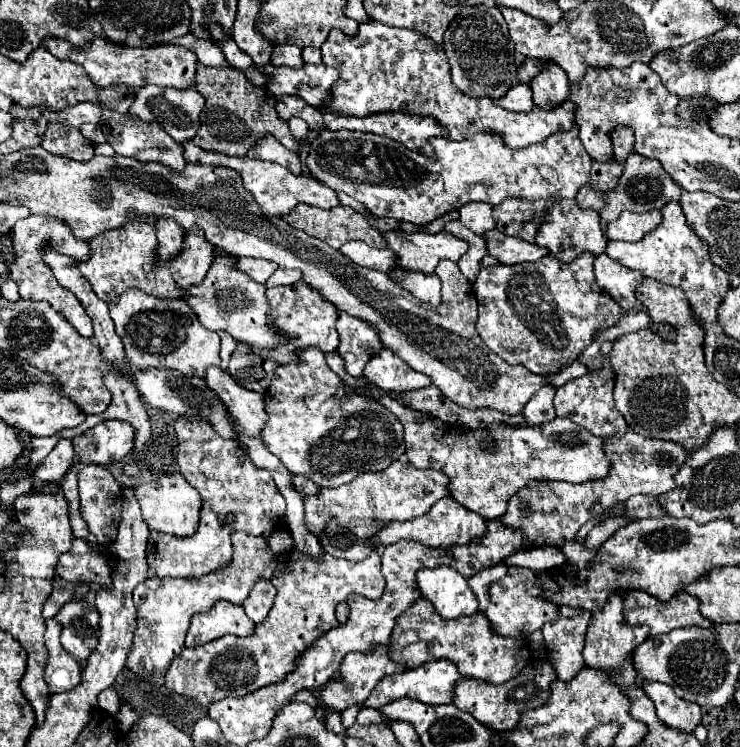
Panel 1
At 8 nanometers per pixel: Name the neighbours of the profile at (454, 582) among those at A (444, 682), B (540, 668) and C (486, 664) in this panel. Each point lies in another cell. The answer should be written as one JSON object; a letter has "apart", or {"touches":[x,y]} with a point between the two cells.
{"A":"apart","B":"apart","C":{"touches":[441,615]}}

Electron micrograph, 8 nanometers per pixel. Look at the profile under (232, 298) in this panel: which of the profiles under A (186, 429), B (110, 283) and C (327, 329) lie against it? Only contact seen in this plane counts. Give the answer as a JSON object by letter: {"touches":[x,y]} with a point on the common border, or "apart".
{"A":"apart","B":{"touches":[199,283]},"C":{"touches":[267,316]}}

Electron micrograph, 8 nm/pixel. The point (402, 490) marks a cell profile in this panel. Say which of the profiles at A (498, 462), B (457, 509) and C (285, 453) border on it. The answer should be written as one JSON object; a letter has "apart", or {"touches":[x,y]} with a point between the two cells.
{"A":{"touches":[432,469]},"B":{"touches":[406,520]},"C":{"touches":[359,475]}}

